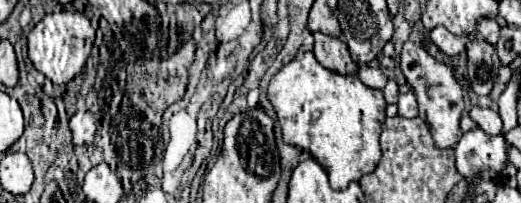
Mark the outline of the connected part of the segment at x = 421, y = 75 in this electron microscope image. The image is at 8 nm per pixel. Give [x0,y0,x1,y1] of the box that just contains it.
[400,42,464,148]

